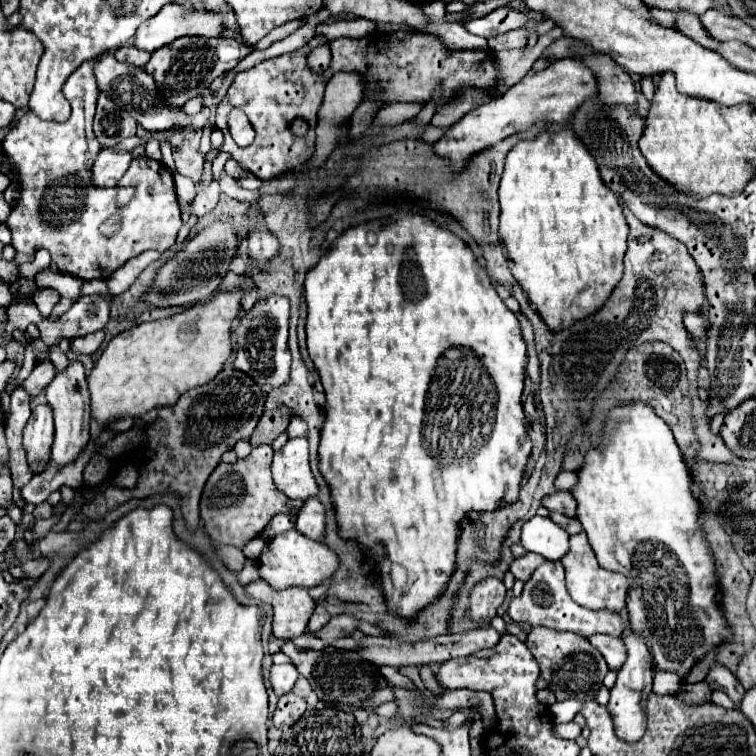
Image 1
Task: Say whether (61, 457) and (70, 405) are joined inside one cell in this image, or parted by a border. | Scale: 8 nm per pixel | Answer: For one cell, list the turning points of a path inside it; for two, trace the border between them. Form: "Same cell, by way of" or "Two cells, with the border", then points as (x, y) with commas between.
Same cell, by way of (66, 431)

